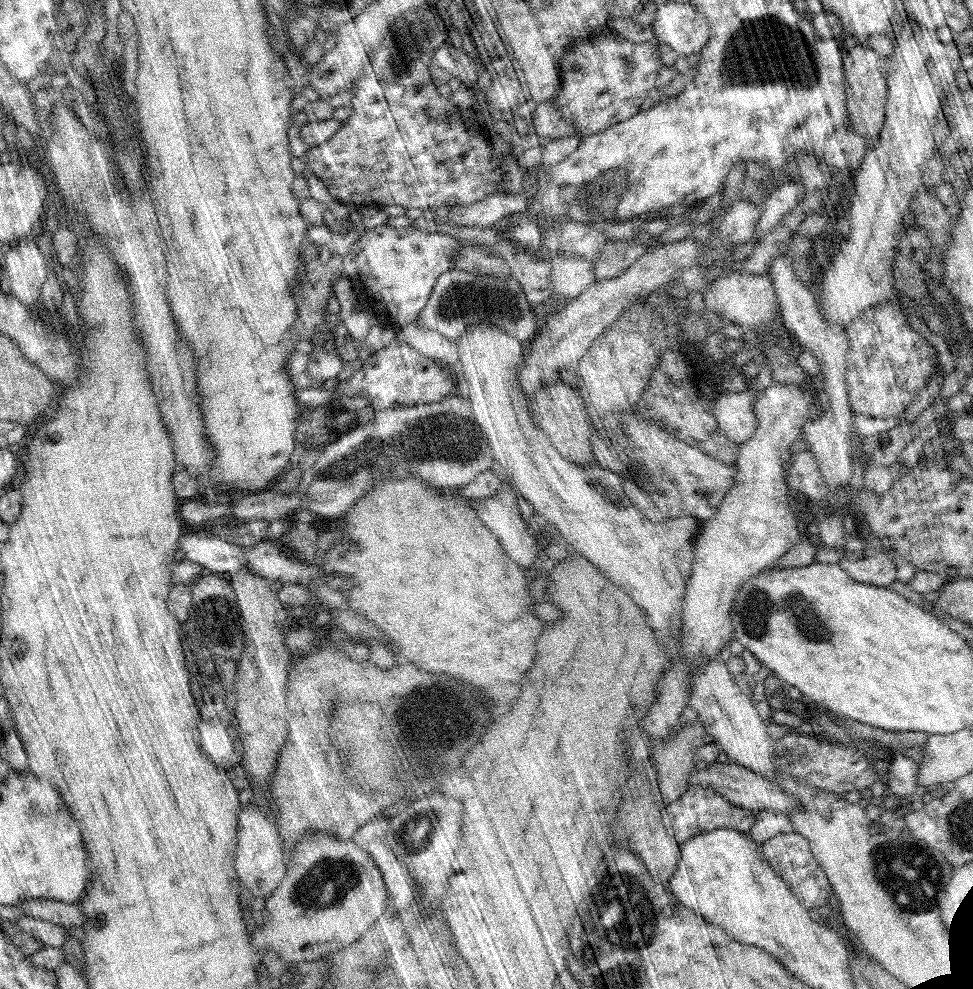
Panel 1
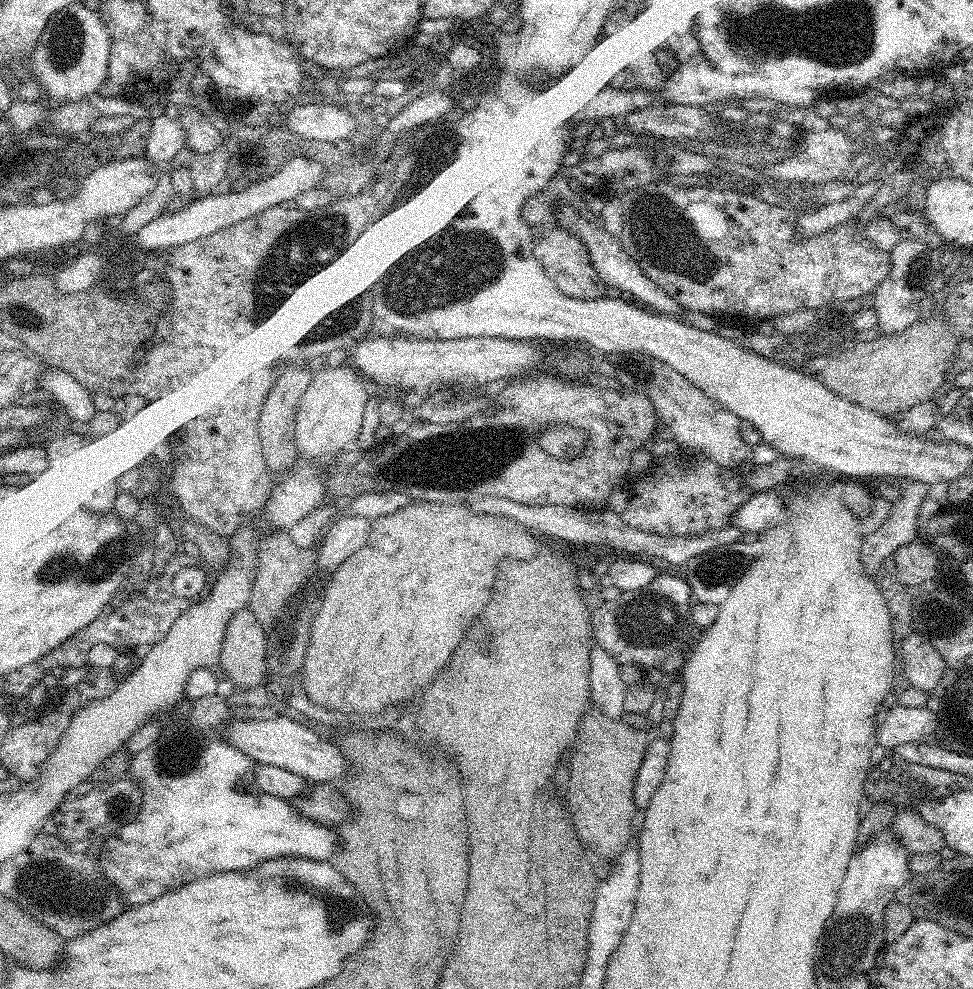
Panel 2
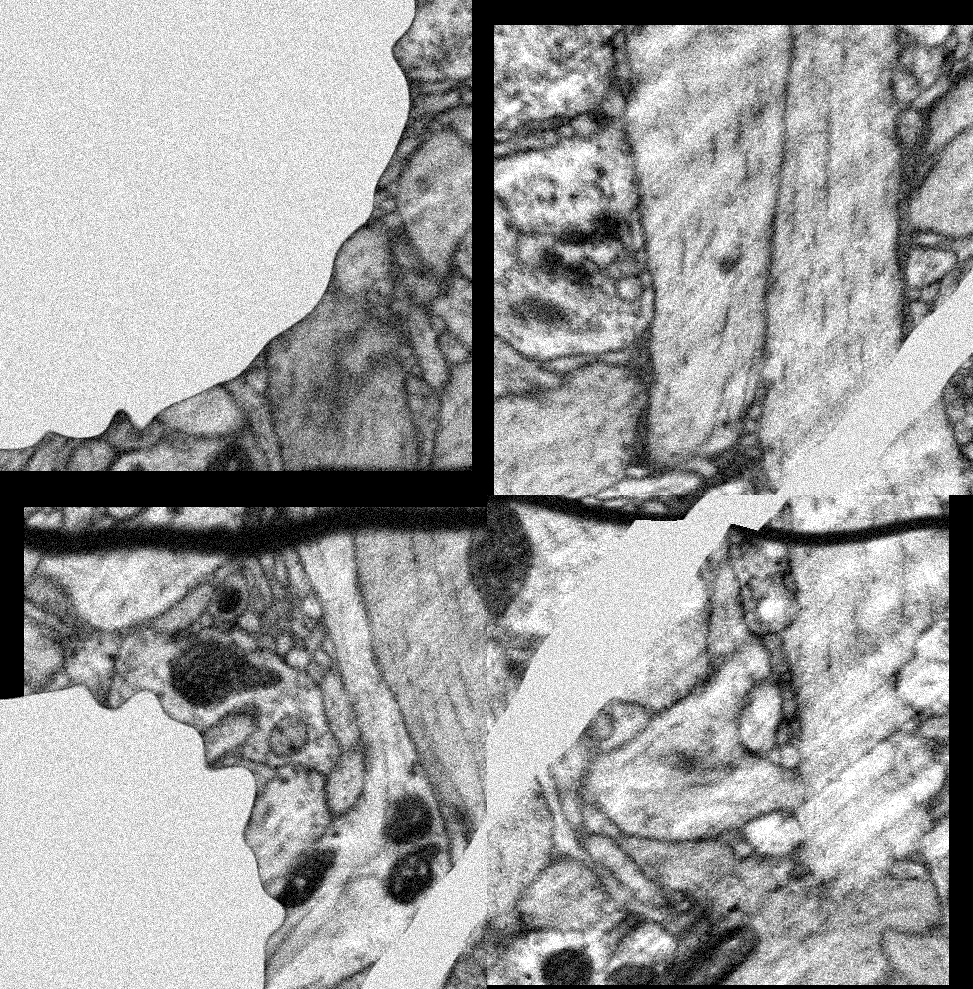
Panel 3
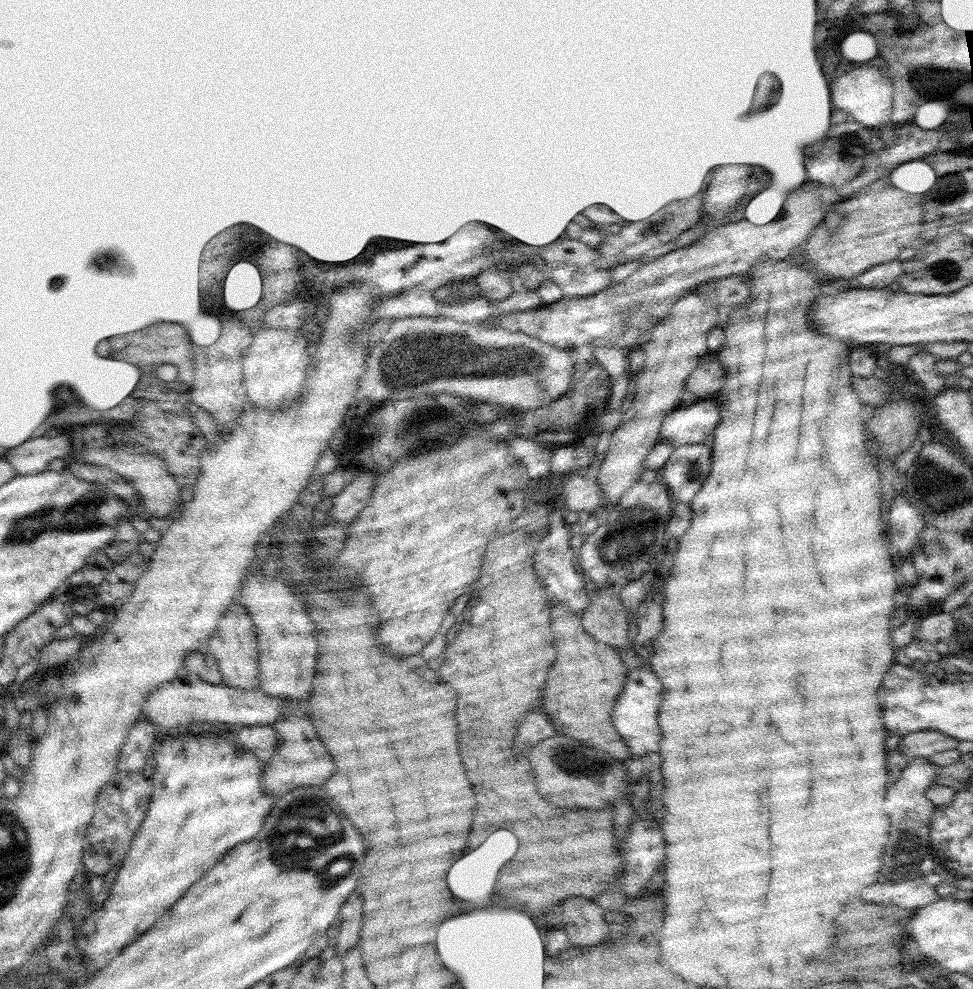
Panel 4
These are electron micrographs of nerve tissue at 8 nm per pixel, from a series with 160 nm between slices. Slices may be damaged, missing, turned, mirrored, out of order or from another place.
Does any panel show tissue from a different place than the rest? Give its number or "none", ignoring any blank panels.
none

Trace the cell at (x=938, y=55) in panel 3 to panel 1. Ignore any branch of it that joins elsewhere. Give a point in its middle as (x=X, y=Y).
(x=27, y=271)

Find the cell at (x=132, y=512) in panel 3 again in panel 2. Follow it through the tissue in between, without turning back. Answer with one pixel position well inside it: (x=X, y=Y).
(x=31, y=461)

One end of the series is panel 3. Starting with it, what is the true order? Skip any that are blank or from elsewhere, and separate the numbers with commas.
3, 1, 4, 2

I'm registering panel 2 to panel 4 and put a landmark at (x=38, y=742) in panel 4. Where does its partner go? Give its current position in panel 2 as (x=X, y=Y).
(x=32, y=748)

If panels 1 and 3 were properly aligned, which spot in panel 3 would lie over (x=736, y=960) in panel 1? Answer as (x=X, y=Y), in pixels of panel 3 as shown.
(x=292, y=888)

